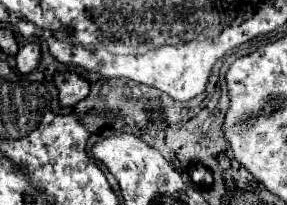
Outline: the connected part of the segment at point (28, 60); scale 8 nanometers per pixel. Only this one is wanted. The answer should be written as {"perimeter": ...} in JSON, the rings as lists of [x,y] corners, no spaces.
{"perimeter":[[[30,42],[30,44],[22,46],[20,52],[16,54],[16,66],[18,66],[18,70],[22,74],[32,72],[38,66],[38,62],[40,62],[40,52],[42,52],[42,48],[36,42]]]}

